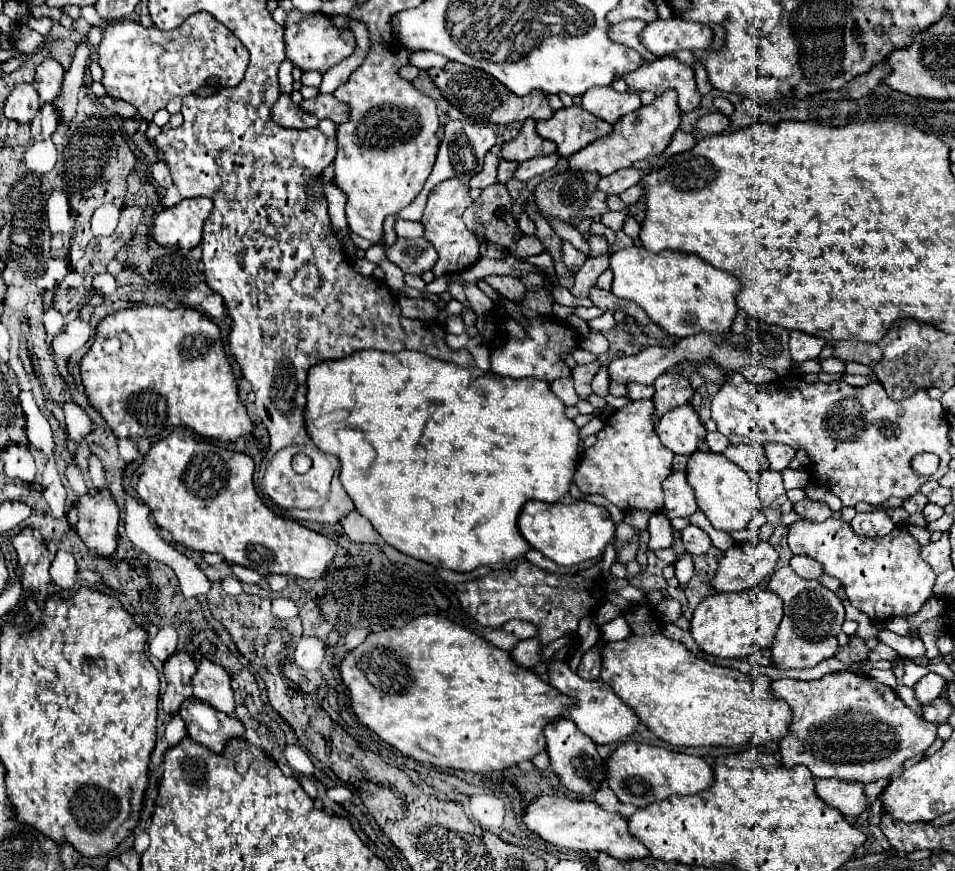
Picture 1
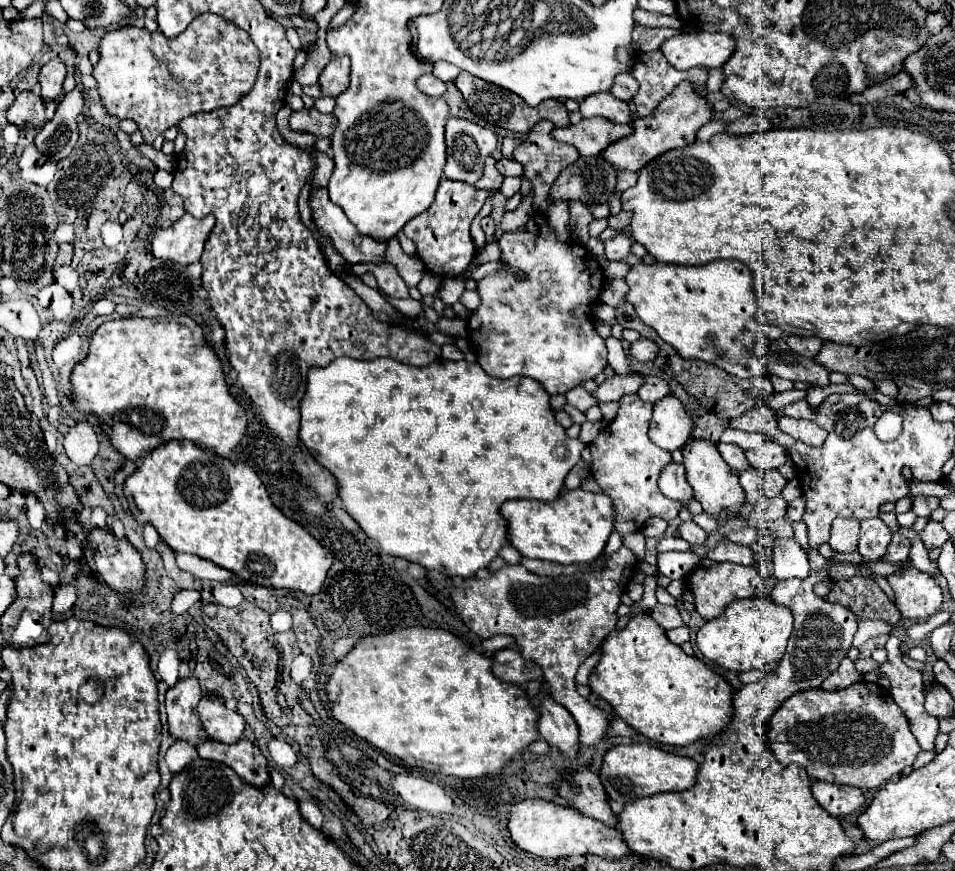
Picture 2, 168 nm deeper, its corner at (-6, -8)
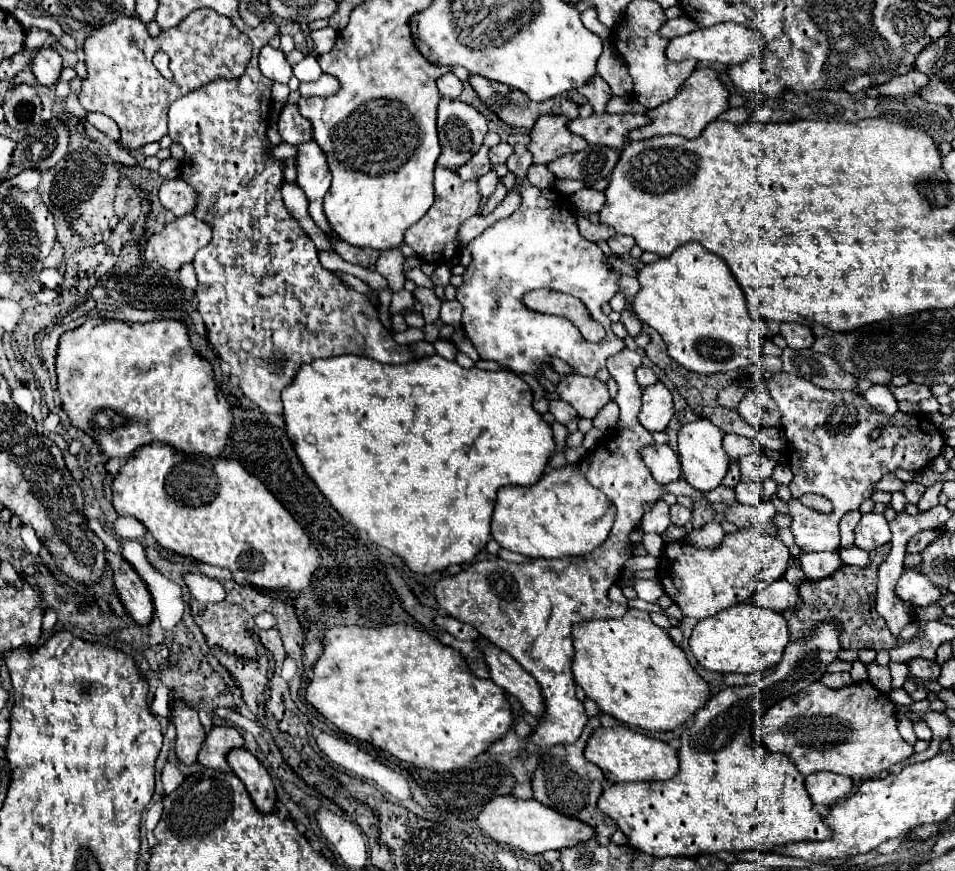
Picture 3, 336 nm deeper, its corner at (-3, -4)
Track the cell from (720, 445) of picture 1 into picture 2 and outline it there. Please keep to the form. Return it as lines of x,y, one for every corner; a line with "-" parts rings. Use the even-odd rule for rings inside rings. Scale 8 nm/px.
718,442
716,448
718,448
720,456
722,456
722,458
732,466
732,468
736,468
738,472
742,472
744,468
748,468
748,458
744,456
744,450
742,450
740,446

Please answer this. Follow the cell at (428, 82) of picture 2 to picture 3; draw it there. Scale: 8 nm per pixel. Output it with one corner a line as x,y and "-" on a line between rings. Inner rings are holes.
445,74
441,80
437,80
437,88
447,98
459,98
463,92
463,82
455,74

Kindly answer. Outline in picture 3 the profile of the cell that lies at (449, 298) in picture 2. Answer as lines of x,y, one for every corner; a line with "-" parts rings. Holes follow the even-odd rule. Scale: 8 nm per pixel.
443,264
443,266
439,266
439,268
433,272
431,282
433,282
433,286
447,286
447,284
449,284
449,278
451,278
449,266

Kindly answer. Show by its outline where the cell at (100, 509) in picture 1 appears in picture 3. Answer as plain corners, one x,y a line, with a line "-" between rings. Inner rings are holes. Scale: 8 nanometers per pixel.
107,552
107,562
115,576
115,586
125,606
125,612
141,626
147,626
153,618
153,602
145,582
137,574
137,570
121,556

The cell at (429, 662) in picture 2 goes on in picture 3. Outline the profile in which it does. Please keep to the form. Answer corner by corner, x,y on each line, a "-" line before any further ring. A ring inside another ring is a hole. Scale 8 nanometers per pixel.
389,624
389,626
381,626
381,628
363,628
363,626
333,626
329,630
325,630
323,634
323,654
317,658
315,666
313,666
313,680
307,684
305,688
305,698
307,702
319,712
323,714
331,724
335,724
341,732
357,738
357,740
363,740
363,742
369,742
373,744
375,748
379,750
387,750
391,752
395,758
403,760
403,762
409,762
417,768
427,768
427,770
433,770
433,772
451,772
451,770
459,770
459,768
465,768
467,764
471,764
471,760
475,756
479,756
481,752
485,752
495,740
503,738
507,730
511,730
513,726
513,714
511,714
511,706
505,698
505,692
503,688
499,688
497,684
493,684
491,680
481,680
481,678
475,678
471,676
463,656
449,648
449,646
443,646
441,642
437,642
435,638
431,638
427,632
423,630
417,630
409,624

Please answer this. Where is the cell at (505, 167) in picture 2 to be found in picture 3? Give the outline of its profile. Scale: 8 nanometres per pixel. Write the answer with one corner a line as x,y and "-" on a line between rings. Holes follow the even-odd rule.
499,142
497,146
489,148
489,158
491,162
497,162
497,164
505,164
505,160
513,154
513,146
509,146
507,142

